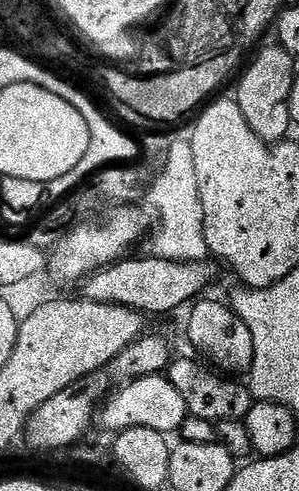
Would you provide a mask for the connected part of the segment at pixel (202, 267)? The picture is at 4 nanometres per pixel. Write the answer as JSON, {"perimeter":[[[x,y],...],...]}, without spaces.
{"perimeter":[[[154,257],[135,258],[121,259],[110,267],[103,267],[99,271],[94,271],[92,275],[88,275],[81,287],[82,298],[94,303],[128,307],[147,317],[167,315],[178,307],[186,308],[192,301],[198,300],[206,292],[203,290],[215,279],[215,271],[207,261],[179,263],[177,260]]]}

